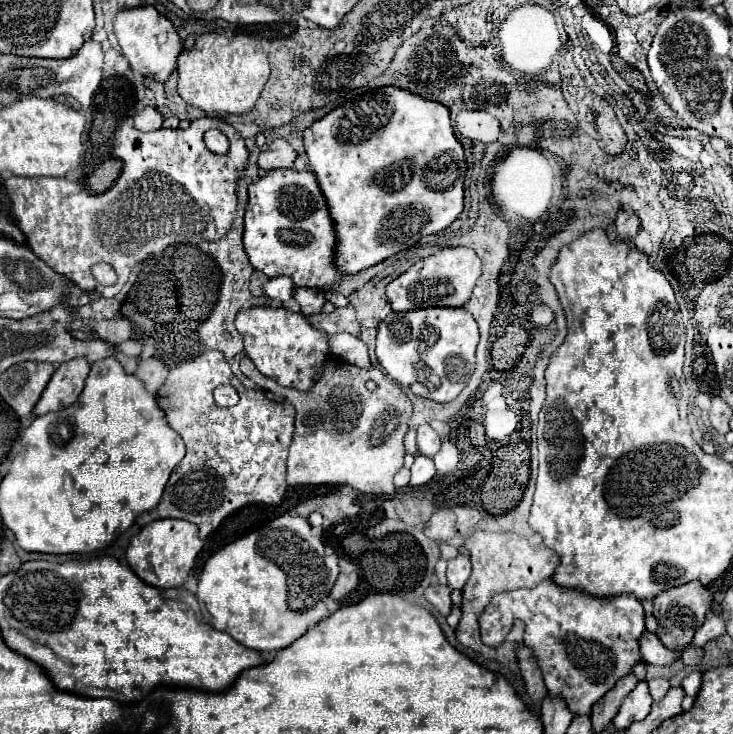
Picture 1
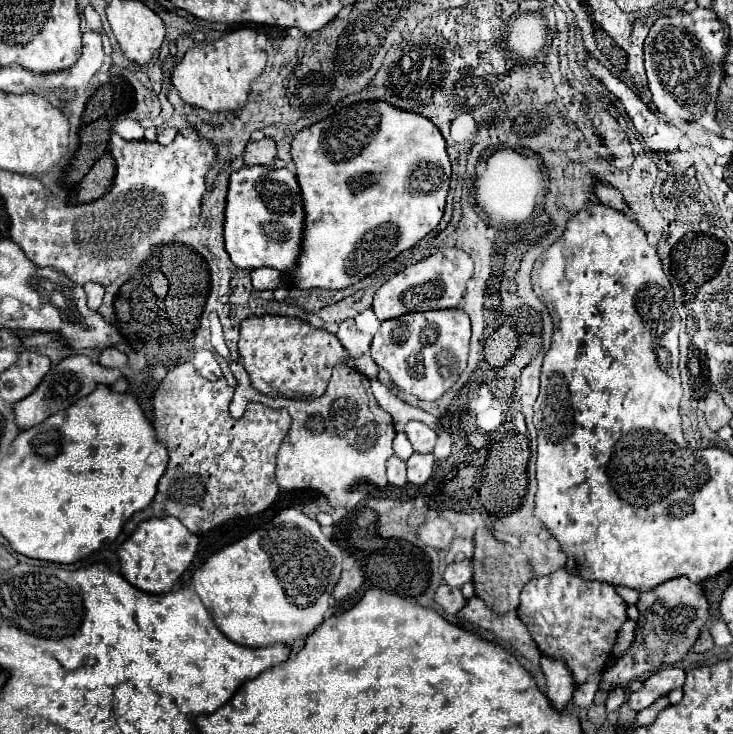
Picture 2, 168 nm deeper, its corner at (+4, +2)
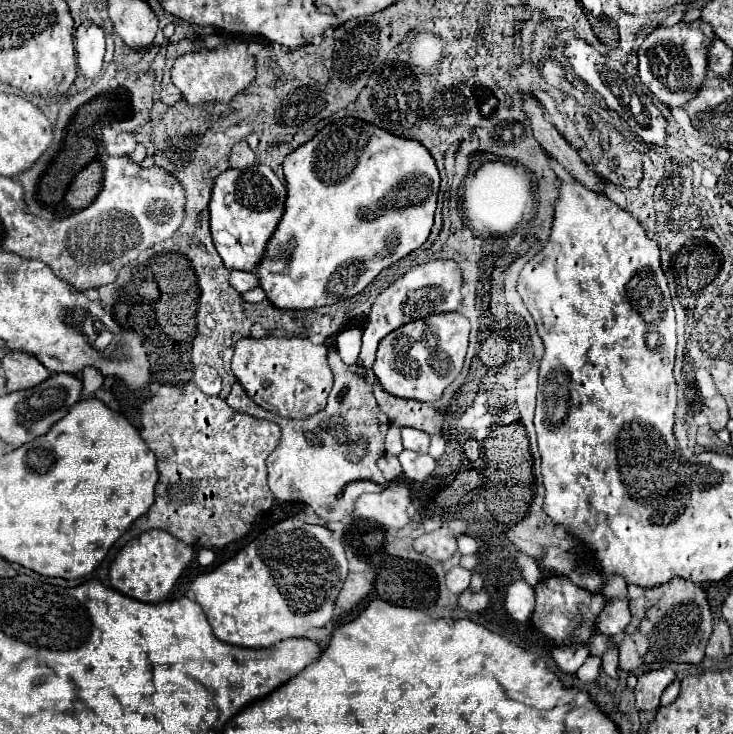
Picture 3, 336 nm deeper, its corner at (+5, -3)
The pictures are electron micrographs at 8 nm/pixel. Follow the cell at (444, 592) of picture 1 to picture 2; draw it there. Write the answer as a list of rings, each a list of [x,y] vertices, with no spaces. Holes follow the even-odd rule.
[[[441,584],[435,592],[435,602],[447,612],[447,614],[457,614],[463,604],[465,604],[465,598],[461,594],[459,588],[449,588],[447,584]]]

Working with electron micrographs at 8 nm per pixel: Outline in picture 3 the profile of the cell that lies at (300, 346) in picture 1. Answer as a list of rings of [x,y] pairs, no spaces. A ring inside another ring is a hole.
[[[246,337],[234,347],[232,373],[256,405],[280,417],[308,419],[326,407],[326,399],[332,389],[332,371],[326,355],[326,345],[314,345],[302,337]],[[272,391],[276,397],[272,397]]]

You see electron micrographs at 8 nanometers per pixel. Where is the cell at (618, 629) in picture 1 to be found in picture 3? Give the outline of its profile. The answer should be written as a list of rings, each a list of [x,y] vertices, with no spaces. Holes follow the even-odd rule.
[[[550,577],[538,583],[534,589],[538,591],[538,603],[532,615],[534,627],[538,627],[538,631],[542,631],[558,645],[570,645],[570,643],[588,645],[594,633],[594,617],[602,611],[606,599],[600,593],[590,593],[586,589],[576,587],[568,577]]]

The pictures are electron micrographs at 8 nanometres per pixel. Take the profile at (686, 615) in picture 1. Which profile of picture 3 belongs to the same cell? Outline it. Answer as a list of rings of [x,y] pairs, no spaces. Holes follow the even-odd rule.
[[[670,579],[660,587],[646,589],[638,599],[630,601],[632,621],[624,629],[620,641],[620,669],[634,671],[642,663],[678,661],[700,663],[712,635],[712,613],[702,587],[684,579]]]

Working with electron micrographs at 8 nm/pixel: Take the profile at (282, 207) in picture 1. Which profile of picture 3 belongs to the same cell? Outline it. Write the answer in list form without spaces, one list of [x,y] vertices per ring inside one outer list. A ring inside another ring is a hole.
[[[254,163],[246,169],[228,169],[216,177],[208,203],[214,245],[228,269],[254,271],[268,239],[272,237],[286,201],[286,187],[266,165]]]

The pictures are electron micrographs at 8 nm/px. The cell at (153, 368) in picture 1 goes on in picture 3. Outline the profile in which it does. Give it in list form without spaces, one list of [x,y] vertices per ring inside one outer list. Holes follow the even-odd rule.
[[[86,367],[82,373],[82,399],[92,397],[102,383],[104,383],[104,377],[100,377],[100,371],[96,371],[94,367]]]

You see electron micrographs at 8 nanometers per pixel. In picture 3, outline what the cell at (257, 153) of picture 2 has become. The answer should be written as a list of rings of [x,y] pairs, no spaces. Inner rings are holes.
[[[240,141],[232,147],[230,151],[230,167],[236,167],[236,169],[244,169],[244,167],[250,167],[254,165],[256,161],[256,155],[254,151],[248,147],[246,141]]]

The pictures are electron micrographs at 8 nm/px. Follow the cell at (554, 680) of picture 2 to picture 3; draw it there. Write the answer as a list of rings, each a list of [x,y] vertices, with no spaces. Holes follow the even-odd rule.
[[[564,645],[554,649],[552,657],[558,663],[558,667],[566,673],[576,673],[576,669],[584,663],[584,659],[590,655],[586,645]]]

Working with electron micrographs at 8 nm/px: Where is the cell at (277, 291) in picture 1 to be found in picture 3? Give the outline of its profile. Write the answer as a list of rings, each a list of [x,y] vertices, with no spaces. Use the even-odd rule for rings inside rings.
[[[230,271],[230,279],[228,279],[228,281],[230,281],[230,285],[232,285],[236,291],[240,291],[240,293],[258,287],[258,279],[256,279],[256,275],[250,273],[250,271]]]

